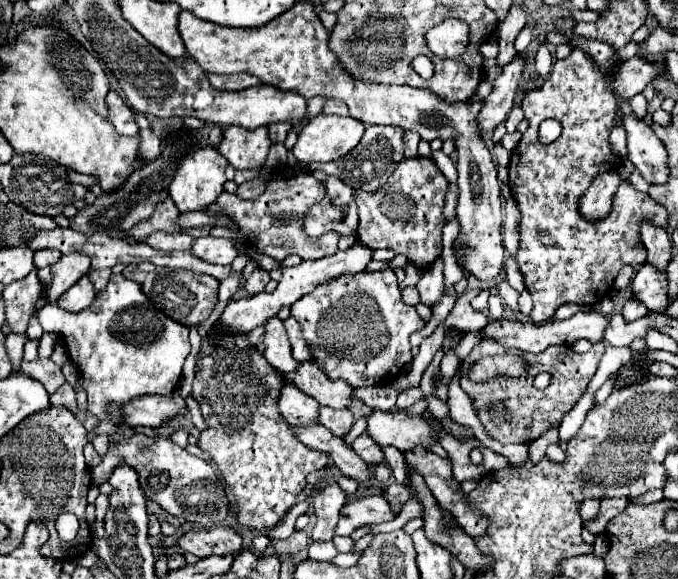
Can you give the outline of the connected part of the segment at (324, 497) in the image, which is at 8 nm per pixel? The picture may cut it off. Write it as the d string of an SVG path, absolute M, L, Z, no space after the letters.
M328 483L324 489L316 491L312 503L318 517L312 529L312 541L332 541L340 509L346 503L344 491L336 483Z

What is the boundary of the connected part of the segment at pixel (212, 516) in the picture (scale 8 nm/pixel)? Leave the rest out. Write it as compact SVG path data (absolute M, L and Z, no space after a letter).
M134 435L128 443L120 445L118 449L108 451L102 458L102 463L90 469L93 485L107 482L110 473L118 465L118 459L124 459L128 465L132 465L140 475L140 485L148 499L158 503L164 511L170 515L192 521L198 525L220 525L230 509L228 499L224 495L224 489L214 473L214 467L196 457L190 455L186 449L178 447L170 437L146 437L146 435Z

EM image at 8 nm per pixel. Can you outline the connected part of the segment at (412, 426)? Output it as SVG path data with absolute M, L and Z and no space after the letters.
M372 411L366 419L366 433L380 445L392 445L400 451L408 451L416 445L430 449L434 441L438 441L434 429L420 415L406 413L382 413Z

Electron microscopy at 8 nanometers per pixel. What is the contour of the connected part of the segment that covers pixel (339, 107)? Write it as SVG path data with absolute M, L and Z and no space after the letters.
M326 101L322 113L324 113L324 115L328 115L328 113L334 113L334 115L348 115L348 109L346 109L346 105L344 105L342 101Z

